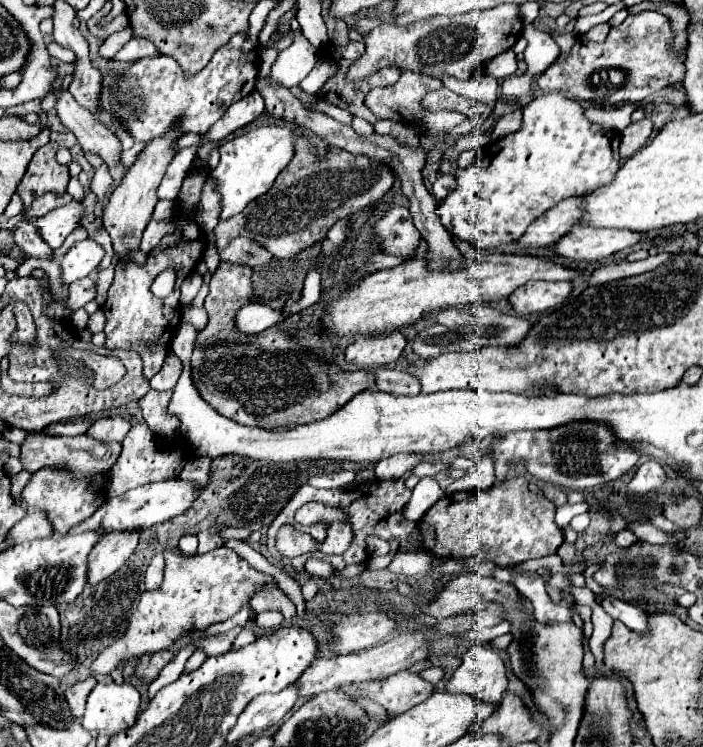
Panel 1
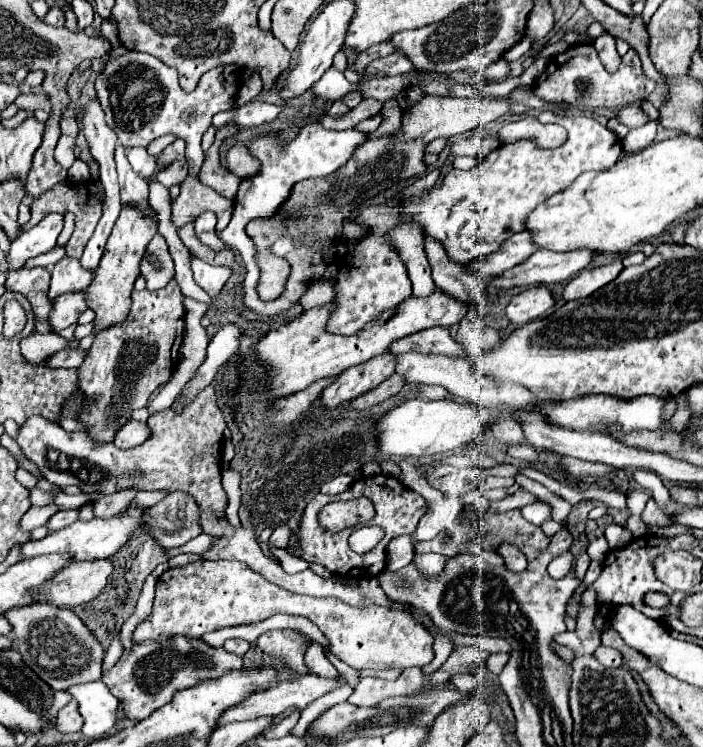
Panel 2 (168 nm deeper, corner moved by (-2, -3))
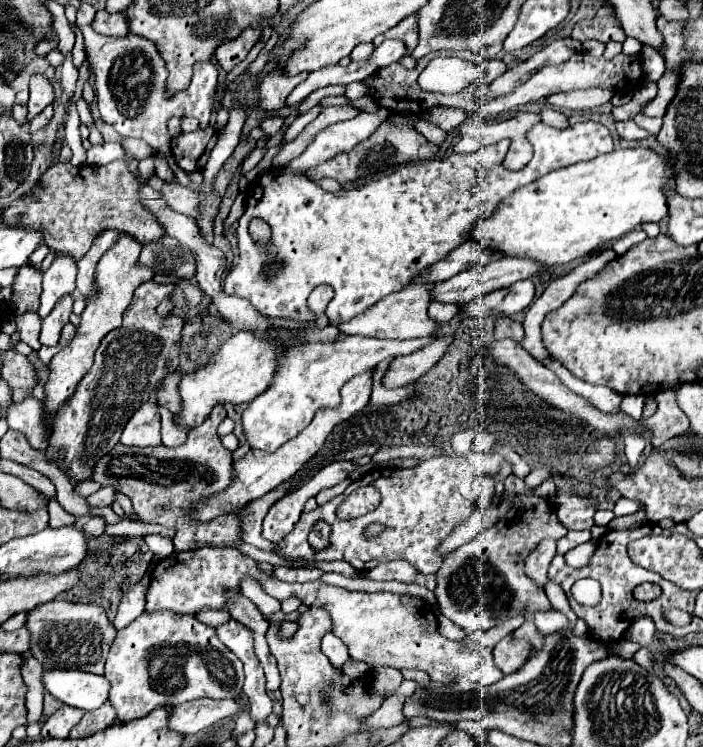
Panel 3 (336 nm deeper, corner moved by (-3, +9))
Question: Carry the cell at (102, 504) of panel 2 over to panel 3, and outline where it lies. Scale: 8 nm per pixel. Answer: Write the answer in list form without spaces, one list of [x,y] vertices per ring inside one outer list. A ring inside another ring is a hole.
[[[87,516],[87,520],[81,524],[81,528],[89,538],[95,538],[105,532],[105,520],[103,520],[103,516]]]

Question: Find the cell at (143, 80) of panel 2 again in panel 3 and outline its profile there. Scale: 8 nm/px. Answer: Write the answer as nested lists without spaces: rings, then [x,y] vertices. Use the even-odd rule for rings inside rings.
[[[87,2],[81,4],[77,12],[77,24],[85,36],[85,52],[89,66],[95,74],[95,90],[97,90],[97,106],[101,112],[101,118],[113,128],[125,136],[125,138],[141,138],[154,150],[161,150],[175,177],[182,186],[189,186],[191,181],[186,173],[172,158],[170,148],[170,136],[167,136],[167,120],[177,118],[197,118],[201,122],[201,128],[209,126],[213,108],[217,104],[219,92],[219,72],[215,64],[211,62],[199,62],[195,64],[193,82],[187,90],[177,92],[175,96],[167,92],[167,66],[155,48],[153,42],[147,38],[139,38],[135,34],[127,34],[125,38],[105,38],[91,30],[91,22],[95,16],[95,8]]]

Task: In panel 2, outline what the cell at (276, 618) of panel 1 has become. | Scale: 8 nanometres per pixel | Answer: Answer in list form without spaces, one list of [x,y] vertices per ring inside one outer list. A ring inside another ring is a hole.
[[[270,630],[264,632],[258,640],[256,646],[282,660],[286,668],[290,668],[294,672],[294,676],[304,676],[310,674],[310,668],[304,662],[304,654],[306,654],[306,640],[302,636],[298,636],[298,632],[292,630]]]

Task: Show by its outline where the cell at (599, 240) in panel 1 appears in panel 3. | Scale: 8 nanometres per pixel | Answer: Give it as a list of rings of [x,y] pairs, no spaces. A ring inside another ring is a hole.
[[[501,256],[497,260],[487,262],[485,266],[473,266],[453,278],[449,278],[447,282],[435,284],[433,288],[433,300],[437,302],[457,302],[457,304],[467,304],[479,296],[485,296],[491,290],[499,290],[499,288],[507,288],[511,284],[515,284],[517,280],[525,280],[531,276],[537,276],[541,272],[545,272],[547,268],[543,268],[543,264],[535,264],[535,260],[523,260],[523,256]]]

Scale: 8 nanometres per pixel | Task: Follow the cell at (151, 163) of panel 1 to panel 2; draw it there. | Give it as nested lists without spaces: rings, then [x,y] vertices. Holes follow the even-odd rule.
[[[122,208],[122,216],[116,220],[116,226],[106,244],[104,256],[94,272],[94,280],[84,292],[88,308],[96,312],[94,330],[92,330],[94,336],[110,326],[122,324],[128,318],[130,304],[132,304],[130,294],[132,294],[136,278],[140,276],[140,260],[144,256],[148,242],[154,236],[154,228],[158,228],[158,226],[150,224],[150,220],[146,220],[146,216],[142,216],[142,212],[134,212],[134,208]]]

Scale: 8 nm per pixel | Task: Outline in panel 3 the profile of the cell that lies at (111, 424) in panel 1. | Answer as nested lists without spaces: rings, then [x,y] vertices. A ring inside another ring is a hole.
[[[151,394],[151,400],[145,402],[127,422],[121,442],[127,446],[157,446],[161,442],[161,418],[157,412],[157,398]]]

